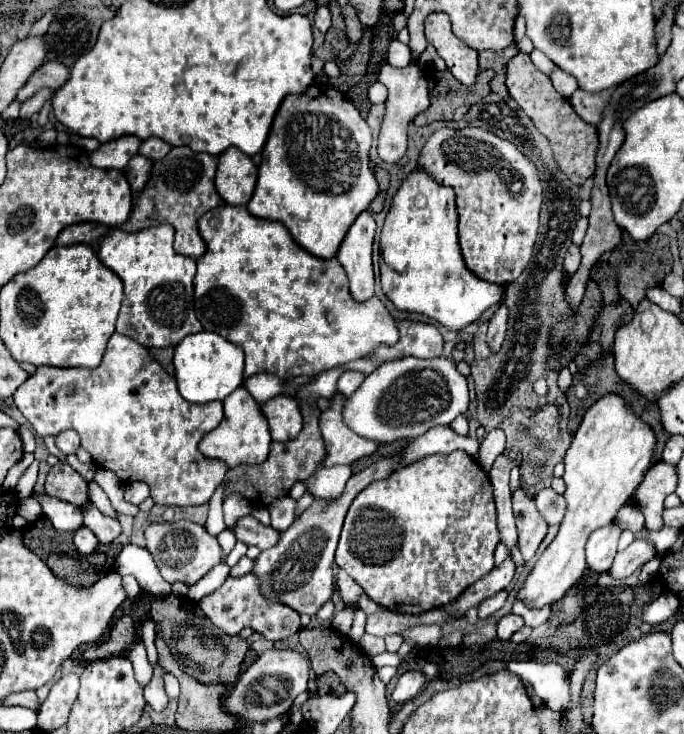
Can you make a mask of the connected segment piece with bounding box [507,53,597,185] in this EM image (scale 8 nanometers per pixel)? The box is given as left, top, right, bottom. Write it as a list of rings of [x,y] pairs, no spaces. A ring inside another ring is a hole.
[[[519,53],[513,57],[507,65],[507,89],[511,97],[519,103],[519,107],[531,117],[535,127],[551,141],[555,161],[563,169],[563,173],[571,179],[575,185],[583,185],[593,173],[595,173],[595,151],[597,151],[597,129],[589,123],[585,123],[573,109],[571,103],[561,97],[555,87],[551,85],[551,79],[541,73],[529,59],[529,55]]]

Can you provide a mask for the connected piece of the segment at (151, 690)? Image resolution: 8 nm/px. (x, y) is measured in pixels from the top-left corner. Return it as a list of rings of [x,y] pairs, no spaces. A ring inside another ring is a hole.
[[[159,665],[159,667],[155,669],[155,677],[153,677],[151,683],[145,687],[145,701],[147,701],[147,705],[151,705],[151,709],[153,709],[155,713],[165,711],[165,707],[167,707],[167,693],[165,693],[165,689],[163,689],[163,679],[161,679],[163,673],[165,673],[165,669]]]

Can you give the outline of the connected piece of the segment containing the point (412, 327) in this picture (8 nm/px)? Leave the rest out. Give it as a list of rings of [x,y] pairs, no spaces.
[[[399,321],[399,331],[401,339],[397,345],[387,349],[385,345],[379,347],[373,353],[373,361],[385,363],[385,361],[395,361],[405,355],[415,355],[421,359],[433,359],[441,355],[443,349],[443,337],[437,327],[427,325],[427,323],[407,323]]]

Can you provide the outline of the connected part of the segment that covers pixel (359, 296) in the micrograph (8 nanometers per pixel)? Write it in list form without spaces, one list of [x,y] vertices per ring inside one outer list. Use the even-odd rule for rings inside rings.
[[[363,211],[361,217],[355,219],[349,233],[345,235],[337,261],[345,269],[349,277],[351,295],[355,301],[369,301],[373,293],[373,263],[371,263],[371,247],[375,235],[375,219],[369,211]]]

